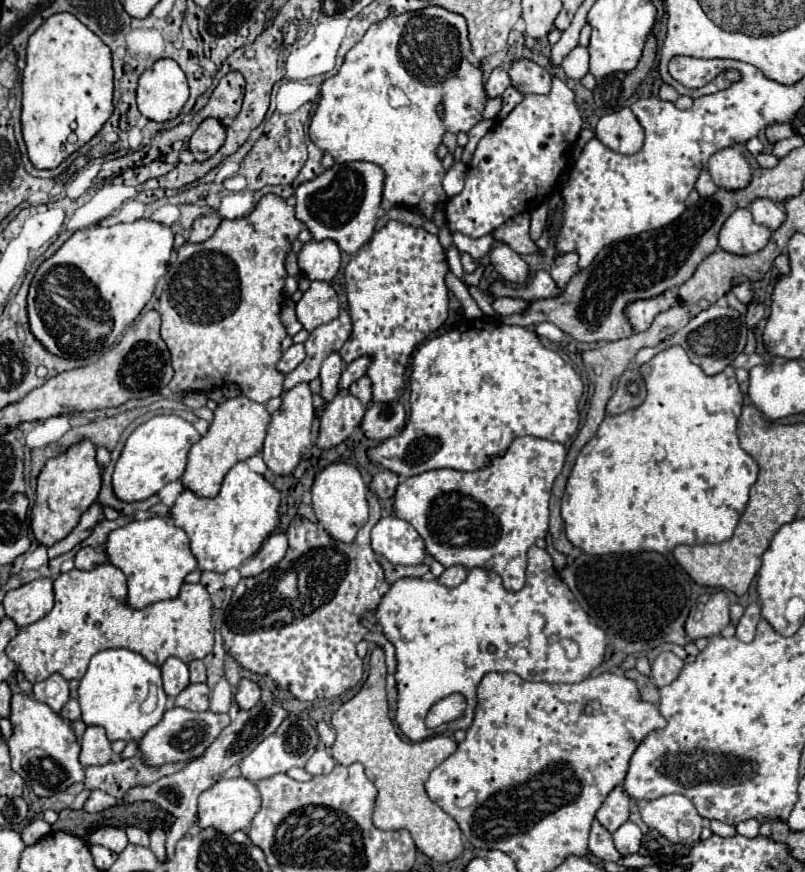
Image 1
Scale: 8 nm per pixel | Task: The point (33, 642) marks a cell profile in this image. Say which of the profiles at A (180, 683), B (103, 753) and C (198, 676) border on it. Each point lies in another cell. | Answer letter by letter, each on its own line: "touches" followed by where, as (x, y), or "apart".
A: touches (176, 658)
B: apart
C: touches (195, 660)

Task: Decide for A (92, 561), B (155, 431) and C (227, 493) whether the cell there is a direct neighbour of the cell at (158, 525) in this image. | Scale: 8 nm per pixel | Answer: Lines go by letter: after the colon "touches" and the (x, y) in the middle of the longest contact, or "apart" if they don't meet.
A: touches (106, 554)
B: apart
C: touches (188, 540)

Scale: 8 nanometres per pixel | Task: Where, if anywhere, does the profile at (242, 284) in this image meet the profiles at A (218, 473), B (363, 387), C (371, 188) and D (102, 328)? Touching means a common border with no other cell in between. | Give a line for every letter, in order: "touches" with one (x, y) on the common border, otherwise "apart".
A: touches (252, 399)
B: apart
C: touches (298, 218)
D: touches (164, 280)

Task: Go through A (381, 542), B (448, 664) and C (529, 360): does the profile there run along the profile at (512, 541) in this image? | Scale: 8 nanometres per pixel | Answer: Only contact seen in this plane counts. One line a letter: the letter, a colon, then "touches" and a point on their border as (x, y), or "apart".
A: touches (415, 529)
B: touches (500, 575)
C: touches (490, 457)

